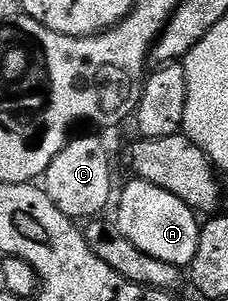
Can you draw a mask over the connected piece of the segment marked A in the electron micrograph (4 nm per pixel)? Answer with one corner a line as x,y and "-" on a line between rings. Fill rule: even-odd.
133,178
132,183
124,187
124,192
119,192
118,202
115,204
116,216
114,222
120,232
138,245
142,253
150,253
150,257
158,257
158,261
170,261
170,265
181,269
191,268
194,257
198,253
200,228
202,226
197,212
186,205
174,193
166,189
158,189
158,185
147,183
144,179

